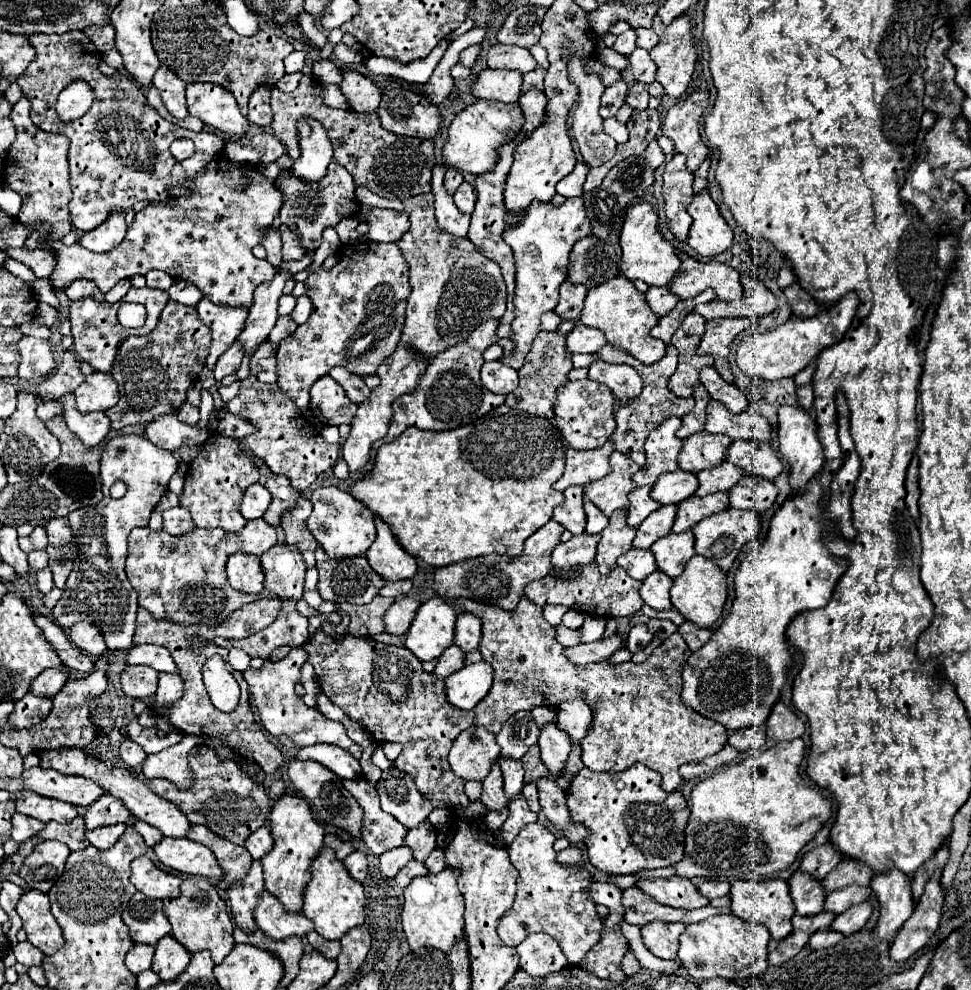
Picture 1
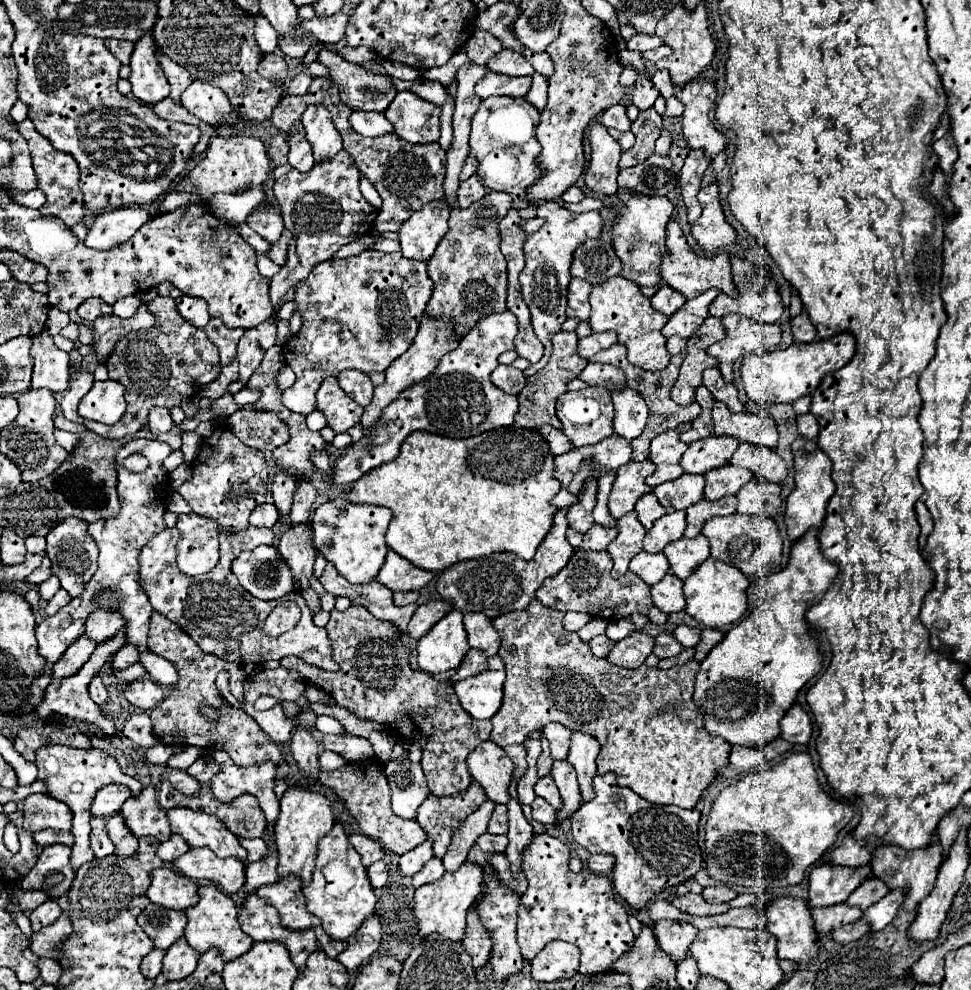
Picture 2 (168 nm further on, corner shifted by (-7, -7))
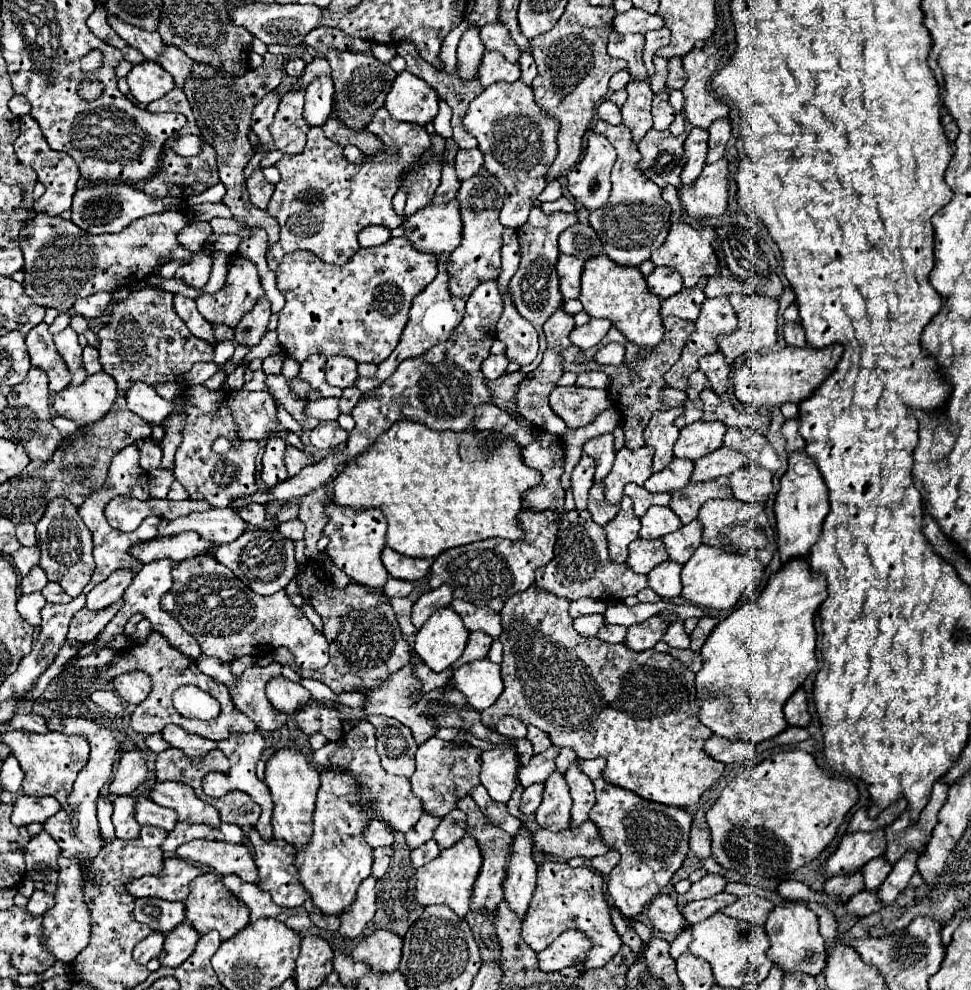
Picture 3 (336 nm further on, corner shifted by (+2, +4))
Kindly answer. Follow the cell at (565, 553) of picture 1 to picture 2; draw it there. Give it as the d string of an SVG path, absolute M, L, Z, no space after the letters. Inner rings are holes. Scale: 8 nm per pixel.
M594 524L590 528L590 532L584 534L584 540L580 544L580 548L588 548L588 550L606 550L608 544L616 538L618 534L618 526L610 526L610 528L602 528L602 524Z

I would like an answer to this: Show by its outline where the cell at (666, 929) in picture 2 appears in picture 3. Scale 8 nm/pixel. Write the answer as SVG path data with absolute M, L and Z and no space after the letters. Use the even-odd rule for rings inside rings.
M659 895L649 903L647 917L653 927L661 933L681 933L687 927L687 921L679 913L679 907L673 897Z

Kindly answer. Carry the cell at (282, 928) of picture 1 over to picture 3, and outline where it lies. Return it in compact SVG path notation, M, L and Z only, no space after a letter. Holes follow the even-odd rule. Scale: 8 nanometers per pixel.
M255 829L247 833L247 839L255 847L255 865L259 877L257 885L263 891L269 891L279 907L301 907L309 899L309 895L305 893L305 889L301 889L301 883L297 881L293 849L289 849L285 841L261 841Z

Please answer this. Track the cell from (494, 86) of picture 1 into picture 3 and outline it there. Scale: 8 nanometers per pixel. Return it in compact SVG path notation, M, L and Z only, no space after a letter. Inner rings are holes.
M485 53L483 61L479 65L479 83L483 87L491 85L491 83L499 83L499 81L517 81L521 77L521 69L517 63L509 63L505 61L505 57L501 57L499 53Z

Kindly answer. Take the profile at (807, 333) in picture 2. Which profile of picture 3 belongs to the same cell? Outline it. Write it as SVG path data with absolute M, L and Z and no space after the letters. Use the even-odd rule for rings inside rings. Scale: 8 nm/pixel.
M785 323L783 325L783 335L785 335L785 341L789 345L795 345L795 347L805 347L807 345L805 331L803 331L801 323Z

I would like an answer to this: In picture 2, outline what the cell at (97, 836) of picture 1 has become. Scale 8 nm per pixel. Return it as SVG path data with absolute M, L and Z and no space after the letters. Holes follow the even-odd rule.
M112 816L108 818L108 834L112 842L116 844L116 854L118 856L132 856L138 850L138 838L122 824L122 816Z

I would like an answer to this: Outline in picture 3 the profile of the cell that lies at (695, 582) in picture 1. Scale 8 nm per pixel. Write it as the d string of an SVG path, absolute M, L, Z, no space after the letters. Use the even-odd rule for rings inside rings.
M701 545L693 557L683 565L681 573L681 583L683 583L683 593L681 597L689 605L705 607L705 609L731 609L737 599L743 595L747 587L755 587L763 577L763 565L757 557L753 555L731 555L723 553L721 549Z

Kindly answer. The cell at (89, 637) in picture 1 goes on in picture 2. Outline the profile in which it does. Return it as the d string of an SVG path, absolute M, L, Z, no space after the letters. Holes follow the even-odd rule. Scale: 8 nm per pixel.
M96 610L86 620L86 636L94 642L104 642L124 626L122 614L116 610Z

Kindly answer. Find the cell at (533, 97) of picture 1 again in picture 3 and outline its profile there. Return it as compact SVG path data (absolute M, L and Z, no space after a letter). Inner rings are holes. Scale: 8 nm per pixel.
M521 53L519 57L519 65L521 65L521 81L525 85L531 85L533 79L537 77L537 67L535 67L535 61L529 53Z

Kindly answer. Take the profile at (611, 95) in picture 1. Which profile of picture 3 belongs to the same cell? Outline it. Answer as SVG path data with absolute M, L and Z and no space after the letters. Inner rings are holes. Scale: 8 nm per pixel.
M605 99L597 107L597 115L599 115L599 119L603 119L603 121L607 121L611 125L619 125L621 123L621 111L619 111L619 107L613 101L609 101L609 99Z

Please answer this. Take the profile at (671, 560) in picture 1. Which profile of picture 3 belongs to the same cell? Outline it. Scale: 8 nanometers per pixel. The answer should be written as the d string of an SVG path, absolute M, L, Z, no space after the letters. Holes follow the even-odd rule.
M695 519L691 523L679 527L677 531L665 535L663 543L667 549L669 561L683 565L695 553L695 549L701 545L701 531L703 531L703 525Z

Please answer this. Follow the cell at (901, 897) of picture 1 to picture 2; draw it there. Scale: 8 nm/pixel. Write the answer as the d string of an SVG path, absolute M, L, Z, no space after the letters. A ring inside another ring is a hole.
M934 832L934 844L930 844L930 848L922 848L918 852L906 852L904 848L898 848L892 844L882 844L874 850L872 862L870 862L874 876L882 878L890 886L890 890L904 888L904 892L906 892L904 908L906 910L914 910L934 888L934 880L936 880L940 864L942 864L942 844L940 844L936 832Z

